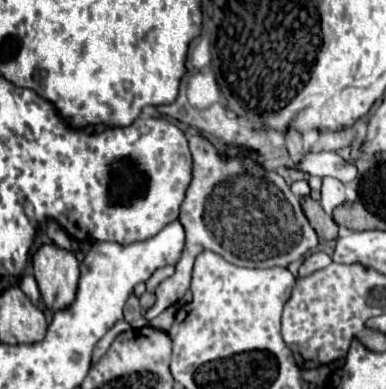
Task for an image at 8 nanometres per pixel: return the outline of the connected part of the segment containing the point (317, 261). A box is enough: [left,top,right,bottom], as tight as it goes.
[300,251,332,277]

